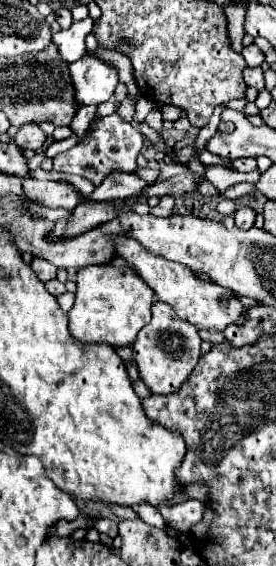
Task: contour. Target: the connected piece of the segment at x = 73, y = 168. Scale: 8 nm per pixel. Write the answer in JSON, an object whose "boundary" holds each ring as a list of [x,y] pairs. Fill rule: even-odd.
{"boundary":[[[113,113],[109,117],[103,117],[99,121],[99,125],[95,125],[91,129],[91,133],[85,139],[81,139],[75,147],[55,155],[53,157],[53,169],[61,171],[61,173],[81,175],[81,177],[89,179],[91,183],[99,185],[107,177],[107,173],[111,173],[111,171],[133,173],[137,169],[135,159],[141,151],[141,145],[143,145],[141,133],[131,123],[121,121],[121,117],[117,113]]]}

